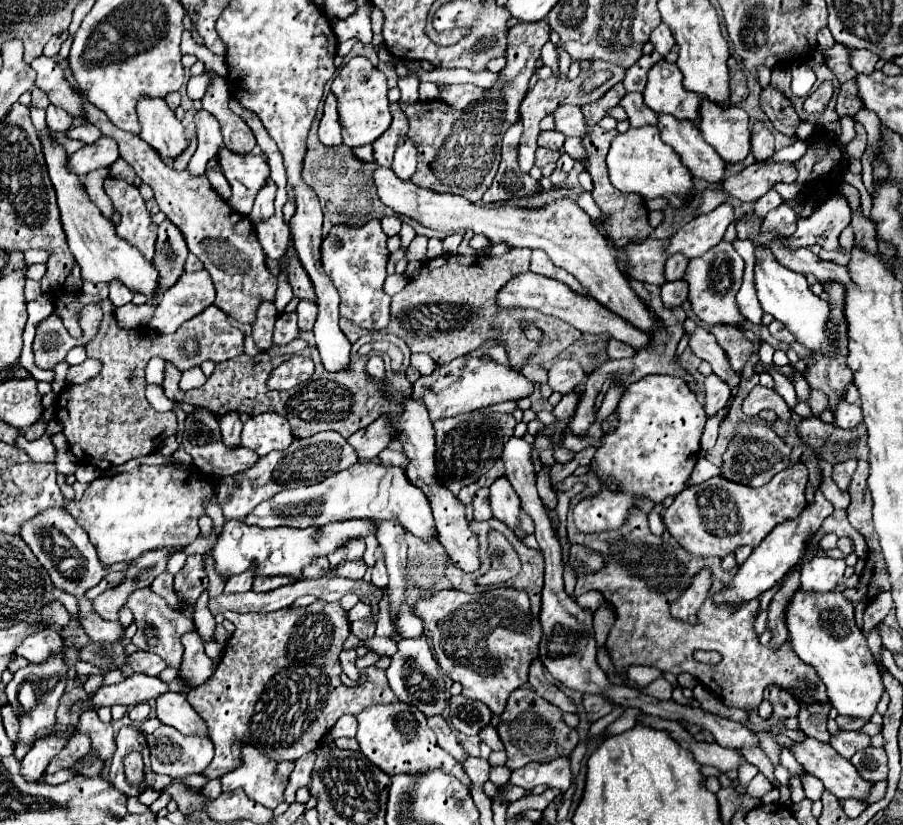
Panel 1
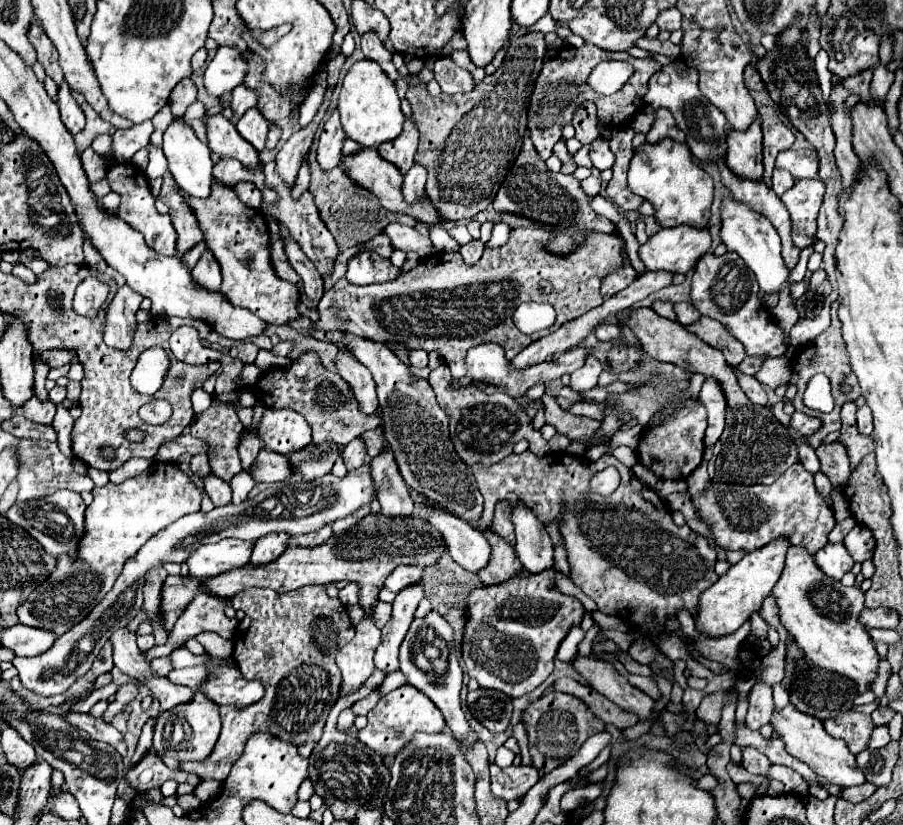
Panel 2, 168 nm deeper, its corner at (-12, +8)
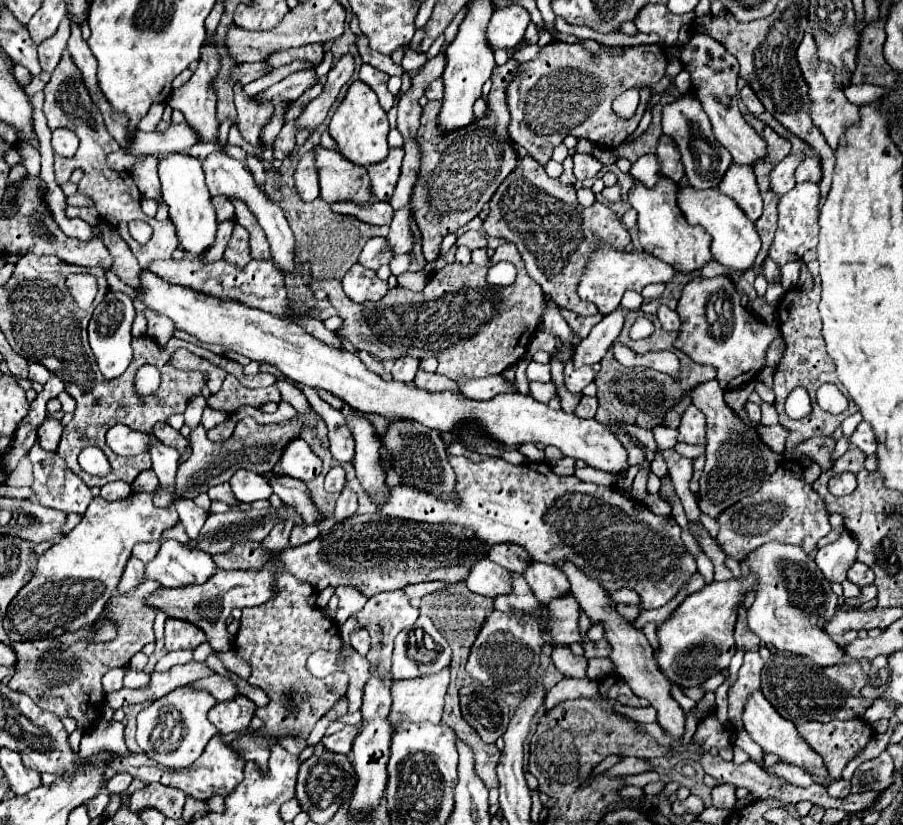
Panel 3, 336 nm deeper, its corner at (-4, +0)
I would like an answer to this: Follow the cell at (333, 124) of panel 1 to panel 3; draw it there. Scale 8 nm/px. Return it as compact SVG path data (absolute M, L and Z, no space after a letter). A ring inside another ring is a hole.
M317 147L307 151L299 159L299 165L295 169L295 185L305 201L313 201L319 197L319 173L315 171L315 151Z

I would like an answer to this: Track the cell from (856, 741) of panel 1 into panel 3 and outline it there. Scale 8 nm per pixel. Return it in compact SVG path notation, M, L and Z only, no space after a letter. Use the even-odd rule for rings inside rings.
M863 719L829 723L807 721L797 729L803 739L825 759L825 765L833 779L841 777L847 761L853 759L859 749L863 749L863 745L873 737L871 725Z

